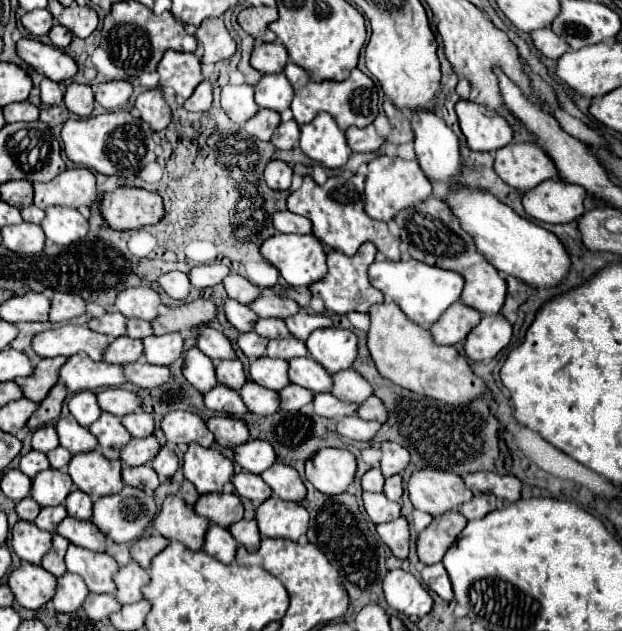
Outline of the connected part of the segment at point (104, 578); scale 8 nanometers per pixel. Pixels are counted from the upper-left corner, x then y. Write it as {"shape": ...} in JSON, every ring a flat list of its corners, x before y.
{"shape":[[68,545,66,567,70,573,78,573,92,593,116,591,112,575,118,571,118,563,108,553,96,553,90,549]]}

